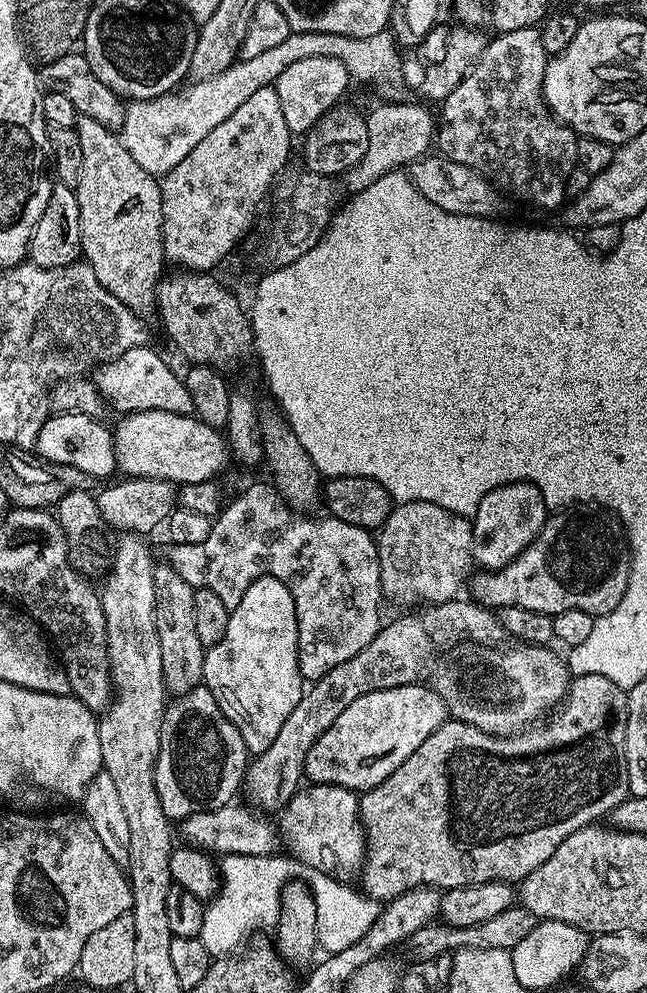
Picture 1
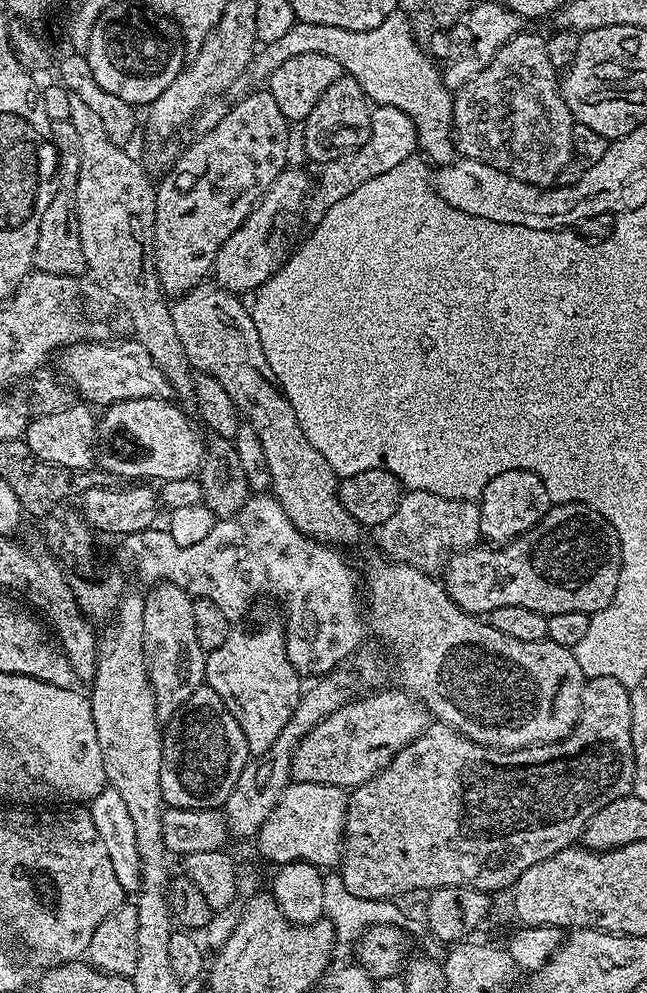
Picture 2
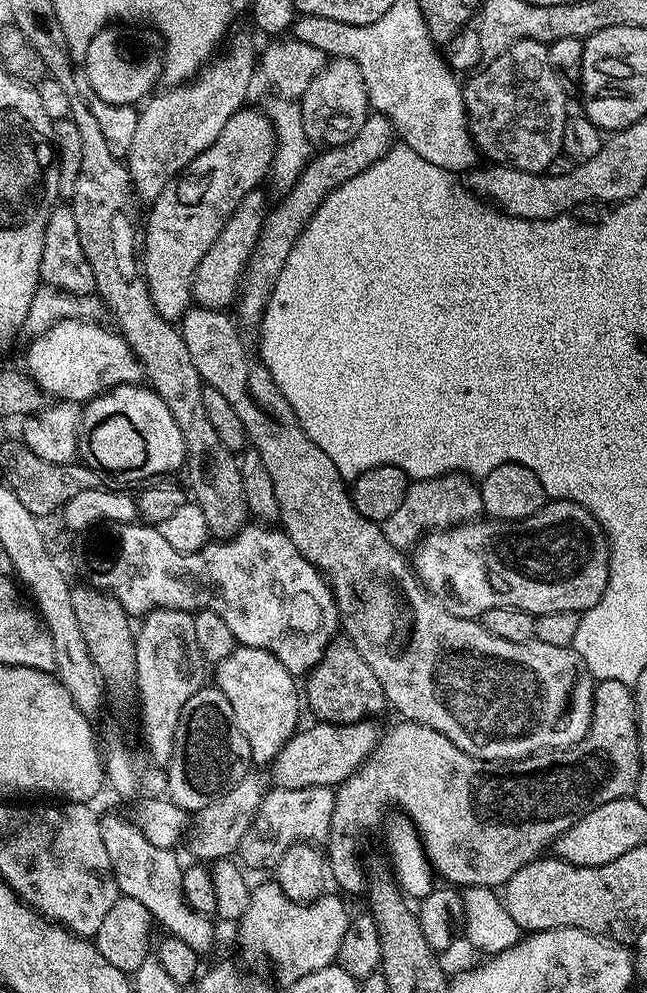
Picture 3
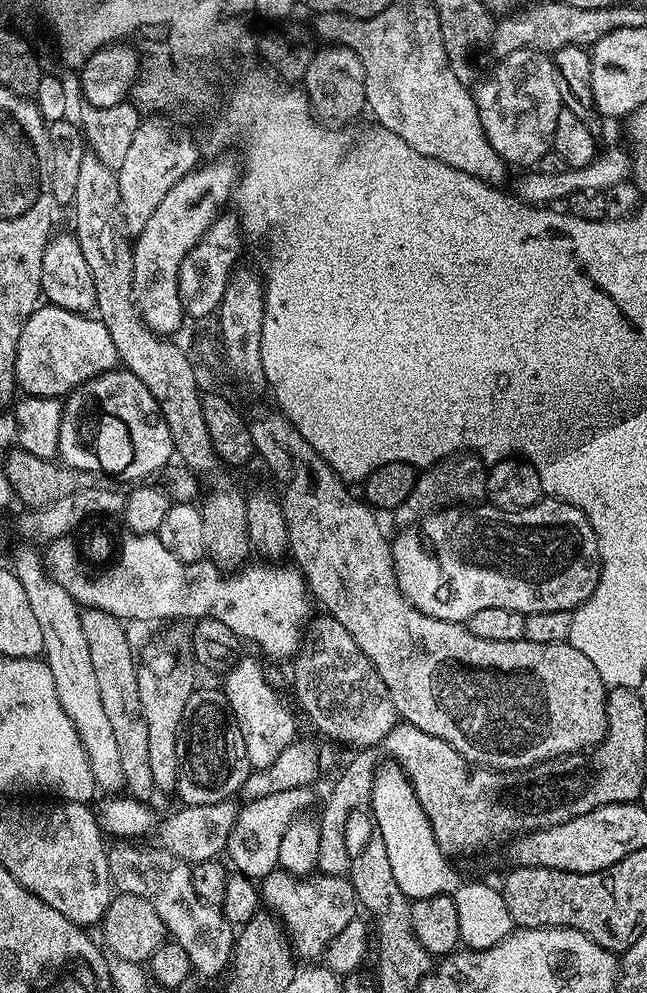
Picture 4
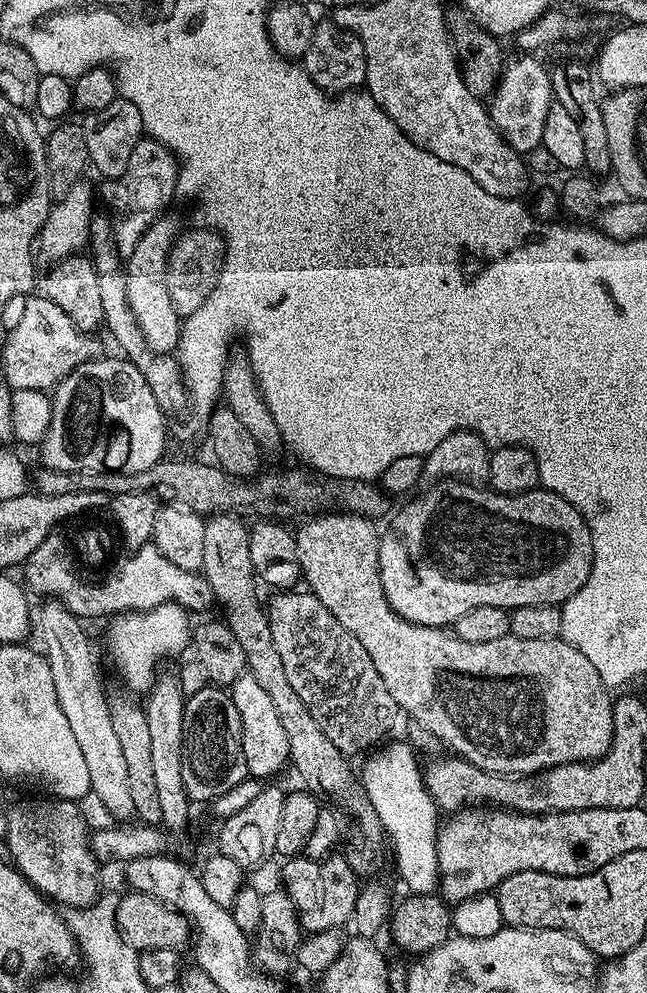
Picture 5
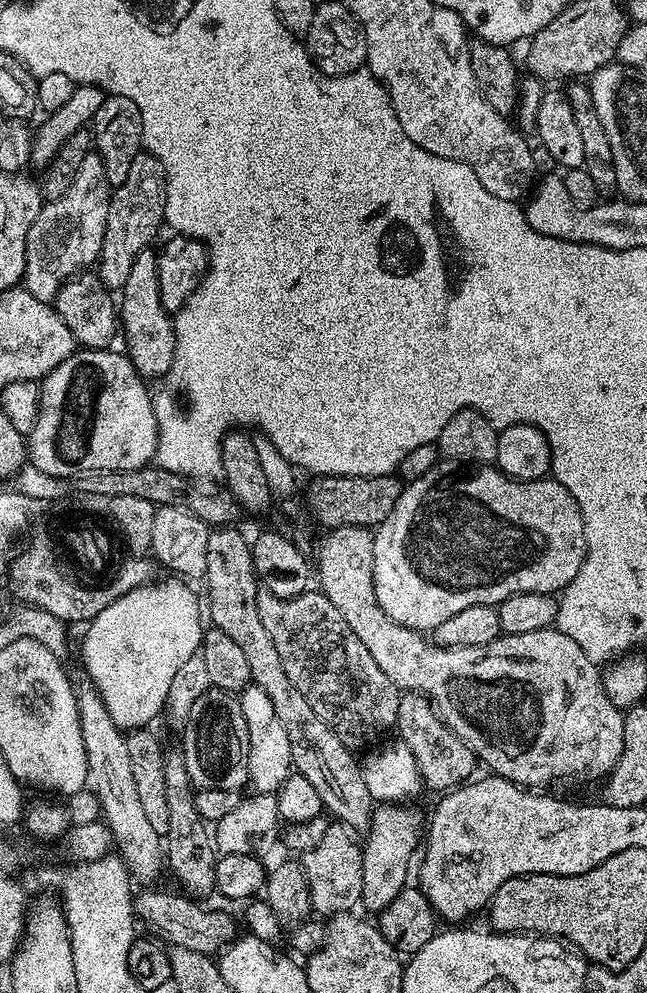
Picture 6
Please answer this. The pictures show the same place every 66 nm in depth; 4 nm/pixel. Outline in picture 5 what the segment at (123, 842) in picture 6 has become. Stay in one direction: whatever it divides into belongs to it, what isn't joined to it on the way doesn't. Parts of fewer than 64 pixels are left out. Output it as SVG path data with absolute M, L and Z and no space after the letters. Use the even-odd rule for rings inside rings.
M51 598L45 599L38 616L40 636L44 639L42 651L48 657L50 672L54 674L55 689L58 690L58 704L66 722L70 722L70 731L74 734L82 750L82 759L90 770L91 792L102 798L117 821L124 822L134 813L134 798L130 798L130 785L126 771L126 758L114 731L108 705L109 693L104 692L104 680L100 677L100 668L96 665L96 656L92 653L92 644L84 633L85 625L64 604Z

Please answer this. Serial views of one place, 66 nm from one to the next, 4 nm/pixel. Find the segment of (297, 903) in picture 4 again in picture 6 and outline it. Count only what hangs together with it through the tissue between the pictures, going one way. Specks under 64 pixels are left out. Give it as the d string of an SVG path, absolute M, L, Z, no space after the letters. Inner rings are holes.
M329 823L326 834L322 834L322 842L318 842L318 846L312 852L303 853L302 856L303 875L308 879L313 913L347 912L361 903L363 856L362 844L357 833L353 832L347 824Z

